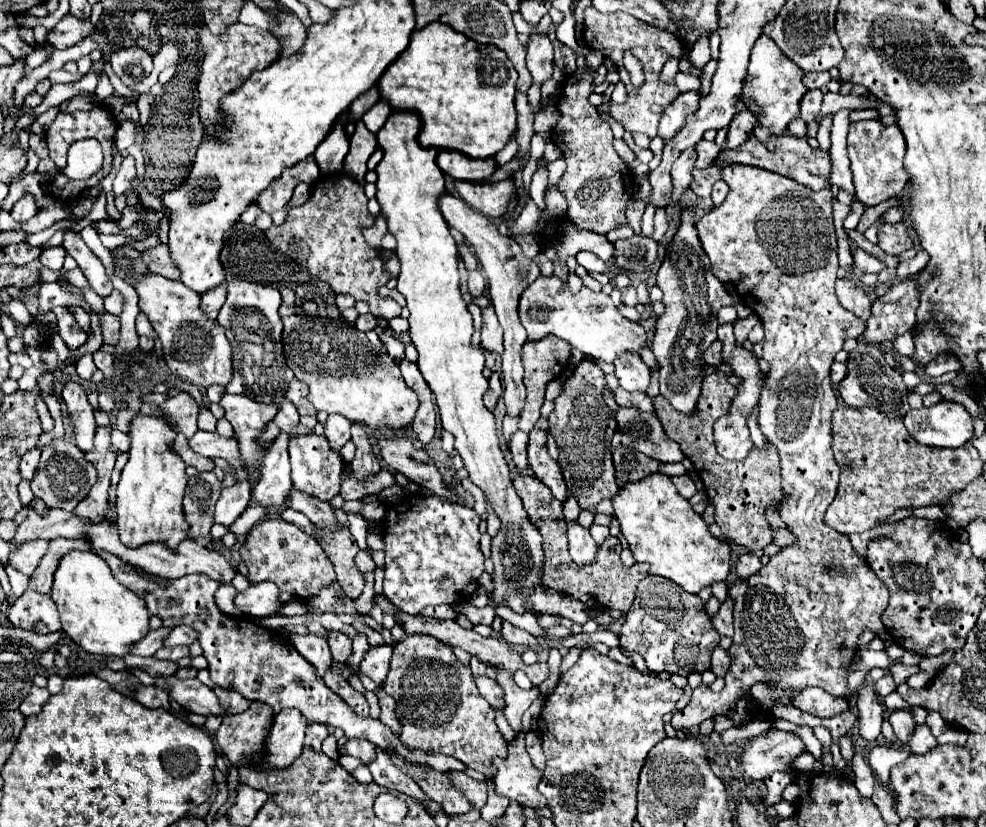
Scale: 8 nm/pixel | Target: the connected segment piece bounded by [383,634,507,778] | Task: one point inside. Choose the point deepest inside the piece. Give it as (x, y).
(440, 710)

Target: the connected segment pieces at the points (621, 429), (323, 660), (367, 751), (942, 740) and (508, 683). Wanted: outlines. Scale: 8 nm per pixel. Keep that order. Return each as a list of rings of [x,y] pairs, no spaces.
[[[619,406],[615,420],[617,432],[621,434],[621,444],[639,446],[639,452],[659,462],[681,462],[685,458],[679,444],[665,434],[663,424],[655,412]]]
[[[293,636],[291,638],[297,652],[315,666],[317,678],[323,678],[325,672],[333,666],[333,658],[329,652],[329,644],[321,636]]]
[[[349,740],[339,752],[359,758],[363,764],[369,764],[375,760],[375,746],[369,744],[367,740]]]
[[[962,728],[950,729],[944,734],[937,737],[938,744],[946,744],[946,743],[953,743],[958,746],[963,747],[968,739],[968,734]]]
[[[495,668],[495,674],[497,674],[497,682],[501,684],[501,688],[505,690],[505,718],[509,722],[509,726],[519,732],[521,730],[521,716],[523,712],[531,706],[531,702],[535,698],[539,698],[540,690],[538,686],[533,686],[531,690],[521,690],[515,682],[513,682],[513,676],[505,670],[497,670]]]

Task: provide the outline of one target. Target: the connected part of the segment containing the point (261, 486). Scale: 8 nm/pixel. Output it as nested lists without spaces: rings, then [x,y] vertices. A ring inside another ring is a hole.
[[[277,436],[265,456],[265,468],[261,468],[261,480],[253,490],[251,502],[259,506],[281,506],[285,504],[285,496],[291,490],[289,476],[289,452],[287,452],[289,436]]]

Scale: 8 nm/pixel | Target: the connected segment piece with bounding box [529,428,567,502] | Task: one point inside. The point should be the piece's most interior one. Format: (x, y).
(546, 469)

